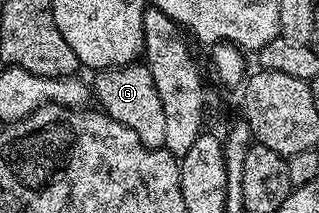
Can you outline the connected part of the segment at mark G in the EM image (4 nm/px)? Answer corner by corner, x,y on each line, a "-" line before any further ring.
145,62
126,63
123,67
104,67
97,72
92,83
92,95
98,98
97,106
109,119
120,121
120,125
128,125
136,137
146,147
165,148
164,141
164,101
160,101
160,93
156,93
156,85
152,81
152,73

